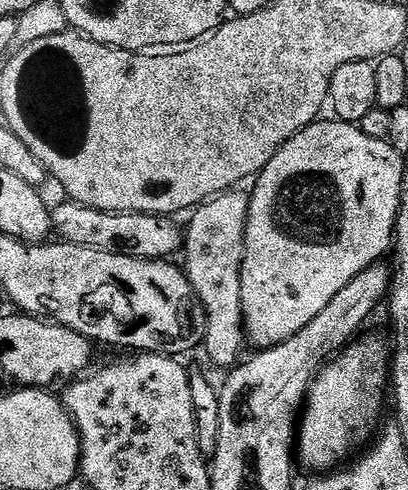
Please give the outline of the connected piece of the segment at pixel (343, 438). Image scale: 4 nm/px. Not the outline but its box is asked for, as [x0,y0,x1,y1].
[298,340,390,474]

